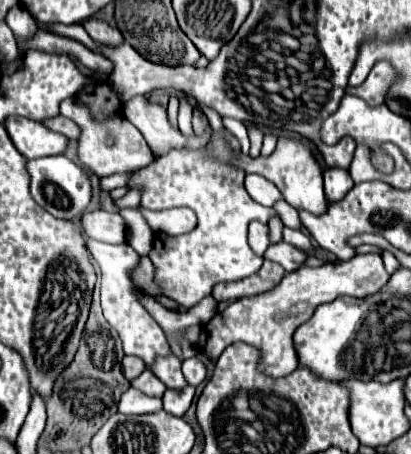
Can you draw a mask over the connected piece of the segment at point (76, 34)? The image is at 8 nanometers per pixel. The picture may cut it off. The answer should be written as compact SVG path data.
M57 23L57 25L47 25L47 29L49 29L49 31L55 31L55 33L59 33L59 35L77 39L77 41L81 41L81 43L83 43L85 47L89 47L89 49L97 49L95 41L87 35L87 31L83 29L83 25L61 25L61 23Z

